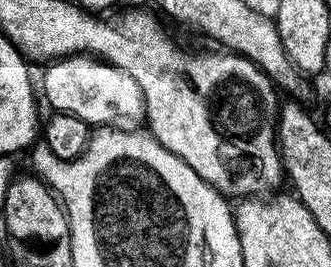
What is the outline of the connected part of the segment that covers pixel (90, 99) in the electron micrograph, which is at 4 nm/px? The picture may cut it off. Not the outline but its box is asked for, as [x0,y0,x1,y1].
[45,56,145,128]

